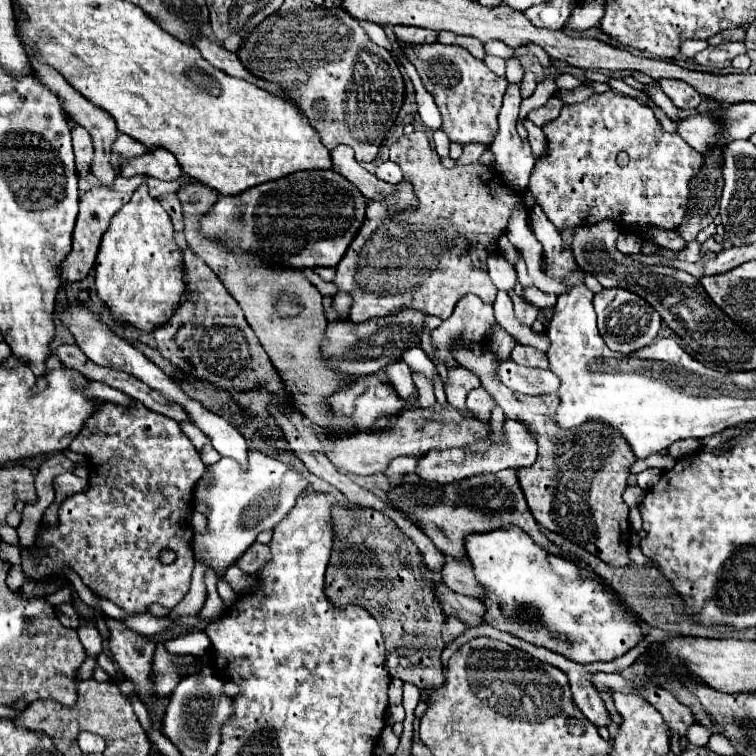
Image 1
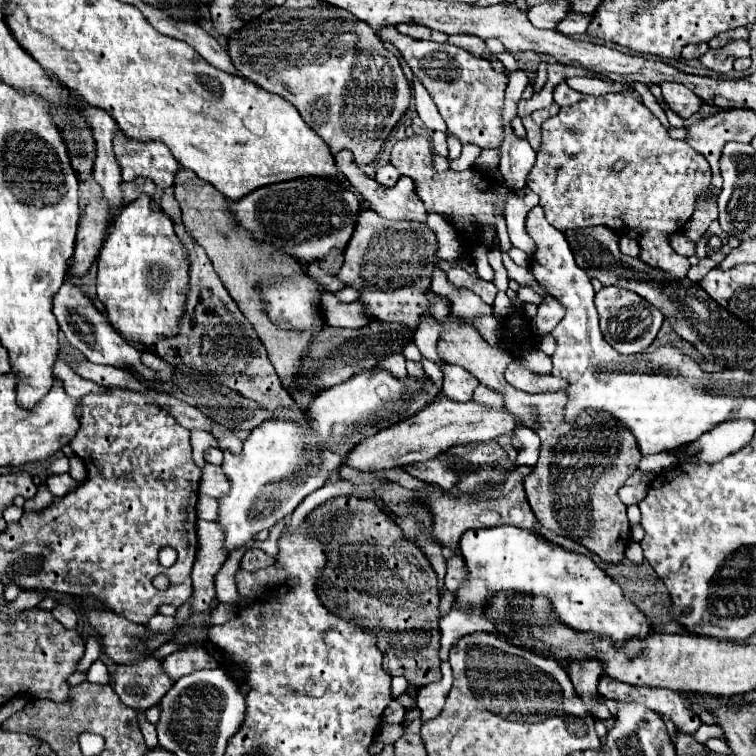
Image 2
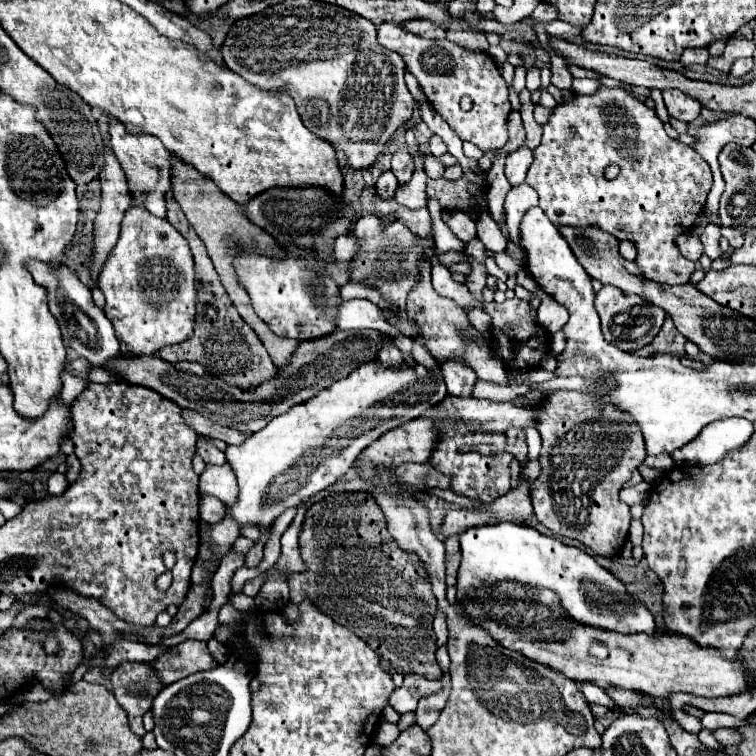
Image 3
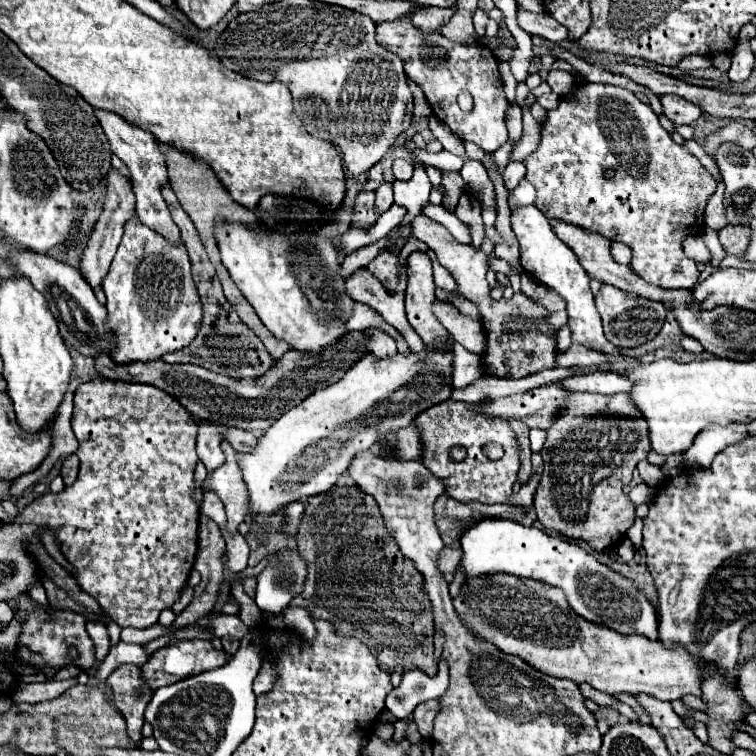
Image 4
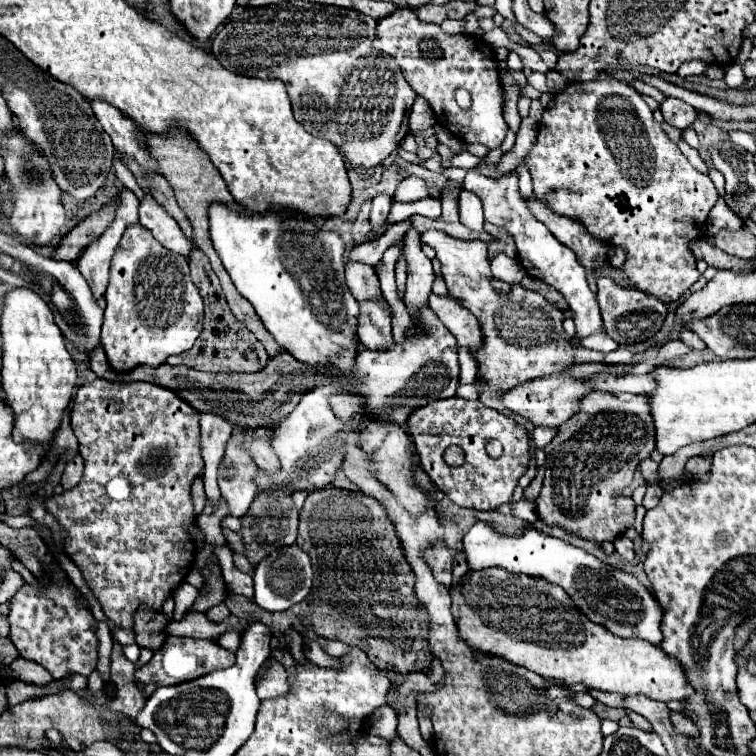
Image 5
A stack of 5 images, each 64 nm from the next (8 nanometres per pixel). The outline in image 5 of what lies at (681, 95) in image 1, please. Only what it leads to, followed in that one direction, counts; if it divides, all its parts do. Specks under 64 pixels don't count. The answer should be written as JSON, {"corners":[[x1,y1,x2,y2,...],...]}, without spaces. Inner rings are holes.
{"corners":[[670,96,660,104,660,110,664,114,664,120,676,128,688,128,698,118,696,108,688,106,686,102,678,98,670,98]]}

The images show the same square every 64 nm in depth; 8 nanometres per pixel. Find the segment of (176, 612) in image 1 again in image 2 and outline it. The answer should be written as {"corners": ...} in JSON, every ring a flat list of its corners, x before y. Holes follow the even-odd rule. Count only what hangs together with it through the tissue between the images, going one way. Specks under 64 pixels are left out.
{"corners":[[197,519,198,550,192,570,192,612,206,612,210,602,216,598,214,574,224,562,224,552,220,552,220,540,224,534,211,521]]}

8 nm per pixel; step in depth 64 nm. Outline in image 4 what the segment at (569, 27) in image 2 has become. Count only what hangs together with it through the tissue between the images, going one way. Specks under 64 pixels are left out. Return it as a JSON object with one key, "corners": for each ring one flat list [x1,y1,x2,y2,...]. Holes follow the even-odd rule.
{"corners":[[518,12,518,24,522,30,526,30,532,36,542,36,550,42,564,42,568,38,568,30,556,22,550,14,532,14,532,12]]}

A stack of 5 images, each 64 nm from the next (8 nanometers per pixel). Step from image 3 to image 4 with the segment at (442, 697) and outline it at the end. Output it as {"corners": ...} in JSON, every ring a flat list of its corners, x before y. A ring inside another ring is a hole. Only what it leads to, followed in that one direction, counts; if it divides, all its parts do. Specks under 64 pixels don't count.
{"corners":[[426,700,422,704,416,706,414,710,414,722,418,726,418,732,428,740,430,734,432,734,432,724,434,724,434,718,436,718,436,712,440,710,440,700]]}

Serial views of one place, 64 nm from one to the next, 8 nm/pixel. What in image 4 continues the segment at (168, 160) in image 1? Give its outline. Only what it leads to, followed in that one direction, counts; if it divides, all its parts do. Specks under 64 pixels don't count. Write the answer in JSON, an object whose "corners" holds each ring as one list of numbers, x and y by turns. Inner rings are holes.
{"corners":[[96,110,96,116,104,128,104,134,108,136,110,140,110,150,112,154,116,154,130,170,130,178,132,178,132,190,136,194,136,214,138,218,152,226,156,232,164,234,164,238,168,238,170,242,178,242,180,240,180,230,176,228,176,224,172,222,170,218,170,212,166,208,166,202,160,194,162,186,168,184,168,166,166,166,166,160,164,160,164,152,160,150,160,144,158,140,146,132,146,130,140,130,136,126,130,126,124,118,112,114,112,112,106,112,106,110]]}

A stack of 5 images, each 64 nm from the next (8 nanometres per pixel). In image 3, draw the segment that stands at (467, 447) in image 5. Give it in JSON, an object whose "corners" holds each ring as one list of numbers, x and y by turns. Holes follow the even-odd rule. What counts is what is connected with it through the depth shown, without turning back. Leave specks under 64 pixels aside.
{"corners":[[456,428,456,432,448,432,448,436,444,436,444,444,440,444,440,448,432,454,432,464,436,464,436,468,440,468,440,472,444,472,446,476,452,476,452,490,456,494,474,498,474,500,494,500,500,494,506,494,510,490,510,460,512,454,496,454,496,456,484,456,478,452,458,452,464,444,494,444,498,448,506,446,506,434,492,434,492,436,484,436,484,434,472,434,472,432,460,432]]}

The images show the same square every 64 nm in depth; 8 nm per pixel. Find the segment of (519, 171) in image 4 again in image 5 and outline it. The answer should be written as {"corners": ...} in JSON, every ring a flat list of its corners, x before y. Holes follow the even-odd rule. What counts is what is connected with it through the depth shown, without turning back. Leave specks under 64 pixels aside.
{"corners":[[474,166,466,172,464,188,474,192,482,200,484,218,488,222,498,224,498,226,506,226,508,234,514,236,514,242,518,246,518,258,520,258,520,264,526,268,526,272,530,276,540,278,546,284,554,286,566,298,566,302,570,306,570,316,576,324,576,338,582,340,586,336,598,334,600,328,602,328,602,316,600,316,600,310,598,310,596,296,588,288,586,270,576,260,574,252,570,248,566,248,560,240,556,240,556,236,540,220,536,220,532,216,530,208,524,204,524,200,518,194,518,172,514,170,506,176,502,176,500,180,492,180,492,178,484,176,478,170,478,166]]}

